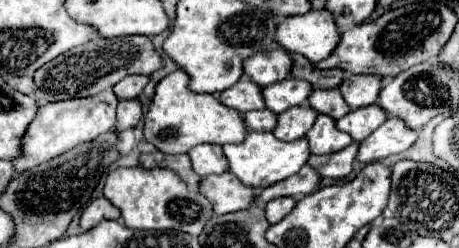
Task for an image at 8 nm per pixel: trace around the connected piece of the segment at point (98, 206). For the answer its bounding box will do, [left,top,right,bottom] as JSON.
[80,196,120,230]

